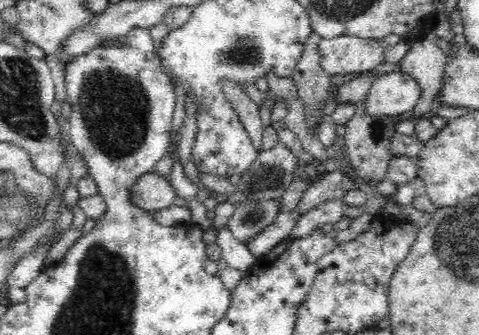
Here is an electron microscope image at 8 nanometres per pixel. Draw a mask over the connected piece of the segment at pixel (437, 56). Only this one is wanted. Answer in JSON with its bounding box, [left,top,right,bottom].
[399,31,448,121]

